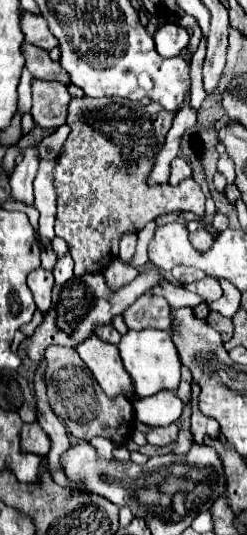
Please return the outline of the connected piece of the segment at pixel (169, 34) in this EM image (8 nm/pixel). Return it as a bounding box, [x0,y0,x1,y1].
[155,25,189,57]

